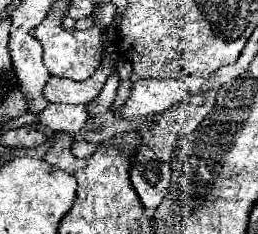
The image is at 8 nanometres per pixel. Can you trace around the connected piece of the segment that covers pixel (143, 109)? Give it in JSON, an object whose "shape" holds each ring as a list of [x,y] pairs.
{"shape":[[[145,79],[131,87],[127,103],[117,111],[123,117],[141,117],[149,113],[161,113],[173,103],[187,99],[189,93],[175,79]]]}

